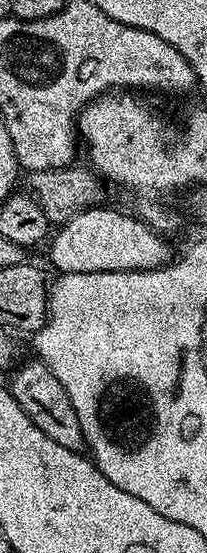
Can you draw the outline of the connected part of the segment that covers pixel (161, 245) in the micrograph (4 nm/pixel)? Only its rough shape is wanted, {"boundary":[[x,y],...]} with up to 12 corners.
{"boundary":[[86,208],[49,237],[55,273],[151,272],[169,239]]}

